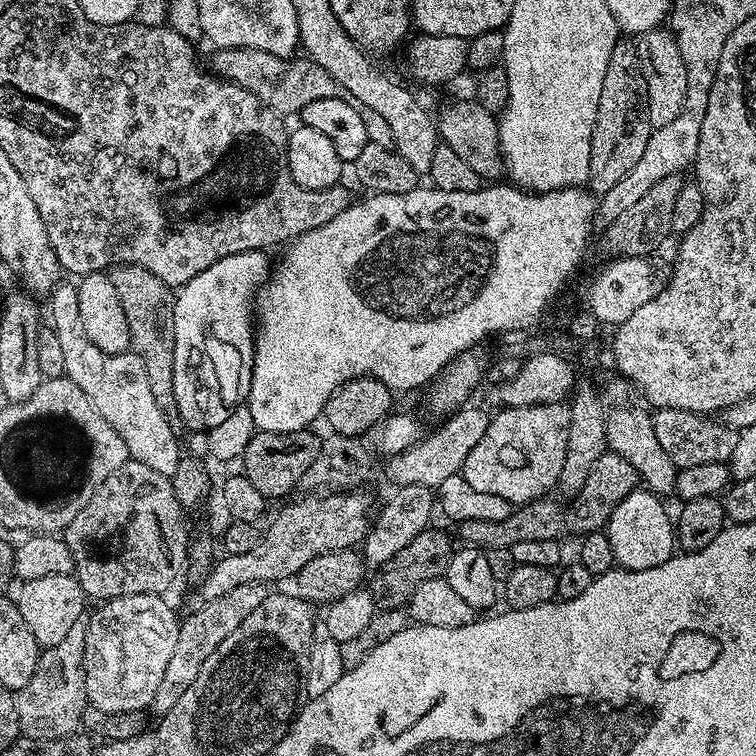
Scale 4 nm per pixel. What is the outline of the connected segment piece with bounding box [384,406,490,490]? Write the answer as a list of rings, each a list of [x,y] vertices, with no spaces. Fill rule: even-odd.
[[[465,406],[459,412],[451,413],[448,420],[437,432],[429,431],[424,439],[419,440],[414,446],[402,450],[398,454],[387,457],[384,468],[384,476],[392,483],[392,486],[410,486],[421,484],[427,488],[439,489],[446,478],[461,475],[466,458],[470,450],[478,444],[478,438],[486,434],[489,413],[484,413],[480,408]]]

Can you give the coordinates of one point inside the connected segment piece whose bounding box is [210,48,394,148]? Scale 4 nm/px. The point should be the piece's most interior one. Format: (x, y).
(287, 85)

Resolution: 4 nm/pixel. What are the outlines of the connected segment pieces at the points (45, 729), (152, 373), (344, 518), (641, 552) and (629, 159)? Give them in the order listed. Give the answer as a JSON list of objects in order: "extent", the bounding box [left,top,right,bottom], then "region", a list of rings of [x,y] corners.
[{"extent":[15,619,89,740],"region":[[[83,619],[74,622],[58,646],[43,649],[34,678],[15,693],[20,731],[29,740],[64,740],[81,727],[84,710],[89,707],[84,681],[83,644],[87,626]]]},{"extent":[111,264,176,418],"region":[[[117,264],[111,269],[114,290],[118,290],[118,302],[126,310],[130,322],[131,351],[142,358],[146,366],[146,378],[150,378],[150,391],[158,401],[158,410],[170,418],[176,416],[174,402],[174,302],[173,289],[158,274],[150,274],[137,264]]]},{"extent":[188,490,374,610],"region":[[[364,490],[351,492],[328,492],[327,494],[304,494],[301,500],[288,504],[272,520],[272,525],[263,529],[260,541],[254,550],[246,554],[224,554],[213,563],[208,572],[199,581],[196,593],[188,600],[188,608],[195,610],[204,604],[214,602],[222,594],[234,590],[234,586],[246,586],[247,584],[264,584],[268,580],[284,580],[294,578],[310,558],[318,558],[327,552],[341,552],[344,548],[355,549],[363,545],[364,535],[372,526],[374,508],[372,512],[372,500],[364,493]]]},{"extent":[606,490,677,572],"region":[[[647,490],[630,493],[608,516],[606,535],[610,550],[614,550],[616,564],[629,572],[650,570],[650,566],[662,566],[677,551],[676,529],[673,517],[664,509],[665,501]]]},{"extent":[586,38,653,196],"region":[[[628,38],[617,39],[602,80],[598,112],[591,132],[590,167],[586,183],[589,191],[601,196],[622,180],[642,158],[653,131],[647,115],[644,76],[641,74],[636,45]]]}]

